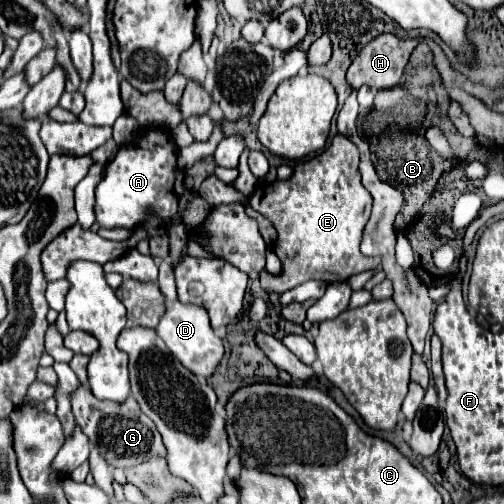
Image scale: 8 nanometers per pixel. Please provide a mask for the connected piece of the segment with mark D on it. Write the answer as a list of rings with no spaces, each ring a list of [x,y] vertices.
[[[180,300],[166,302],[166,312],[156,326],[156,334],[188,370],[202,378],[210,378],[224,356],[224,344],[218,336],[214,336],[206,308],[200,308],[196,304],[180,304]]]

